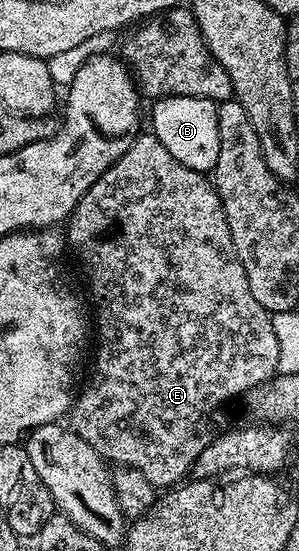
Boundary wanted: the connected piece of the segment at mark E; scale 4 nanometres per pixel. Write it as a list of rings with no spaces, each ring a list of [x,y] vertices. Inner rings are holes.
[[[151,134],[137,135],[128,149],[90,186],[90,190],[66,221],[66,244],[80,259],[92,286],[92,296],[96,302],[96,314],[100,324],[100,345],[96,348],[96,373],[84,388],[84,393],[72,401],[66,420],[73,432],[77,432],[99,456],[116,466],[142,470],[142,474],[157,490],[168,490],[179,485],[191,473],[194,462],[202,450],[212,440],[212,415],[223,404],[232,399],[243,397],[254,386],[271,380],[278,372],[278,338],[274,334],[272,316],[250,294],[250,282],[246,282],[246,270],[238,262],[234,242],[230,238],[228,223],[222,210],[222,202],[216,193],[215,183],[205,173],[182,166],[162,142]]]

